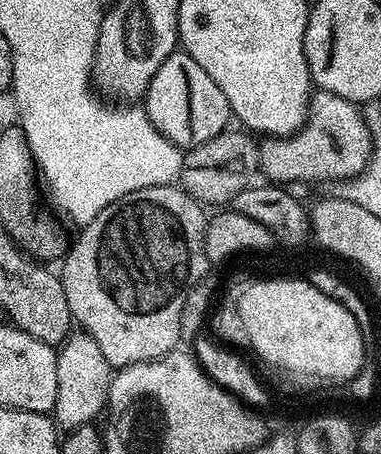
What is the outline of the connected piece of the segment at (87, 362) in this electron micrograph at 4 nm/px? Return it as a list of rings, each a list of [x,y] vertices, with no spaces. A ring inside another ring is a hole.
[[[84,331],[70,332],[57,352],[54,422],[65,431],[94,422],[108,404],[112,374],[112,366],[107,363],[95,339]]]

